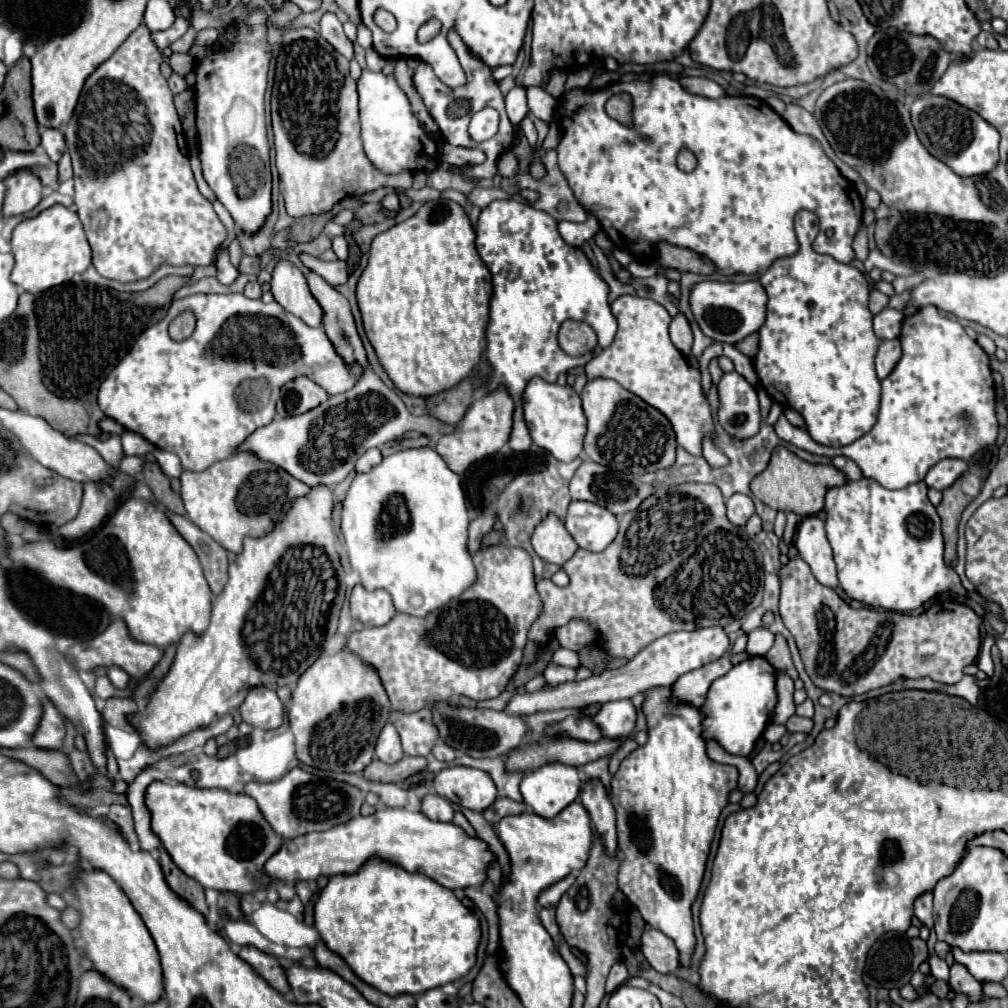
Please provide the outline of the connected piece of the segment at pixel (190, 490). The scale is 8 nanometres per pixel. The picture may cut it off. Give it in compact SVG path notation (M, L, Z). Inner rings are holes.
M236 452L204 472L184 470L180 482L186 516L234 554L242 552L244 536L262 536L270 532L270 528L282 520L292 500L310 490L310 486L296 480L286 470L260 460L252 452Z

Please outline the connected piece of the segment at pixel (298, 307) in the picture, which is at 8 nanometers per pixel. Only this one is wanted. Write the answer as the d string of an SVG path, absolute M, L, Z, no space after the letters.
M280 260L272 272L274 300L308 326L322 326L322 306L308 290L304 274L288 260Z

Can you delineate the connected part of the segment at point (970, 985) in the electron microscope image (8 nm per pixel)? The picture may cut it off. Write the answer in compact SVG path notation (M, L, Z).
M954 962L954 964L950 966L950 984L952 984L952 988L954 988L956 992L968 994L968 998L970 998L972 1002L984 998L984 994L982 994L982 984L968 972L966 966L962 966L962 964L958 964L958 962Z

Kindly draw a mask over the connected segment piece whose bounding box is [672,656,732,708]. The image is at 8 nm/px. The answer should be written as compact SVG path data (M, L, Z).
M722 656L716 662L704 664L702 668L680 676L674 682L674 688L672 688L674 690L674 698L676 700L686 700L686 702L694 704L696 708L700 708L706 702L706 694L708 694L712 682L716 678L724 676L730 668L732 668L732 664L730 664L728 656Z

